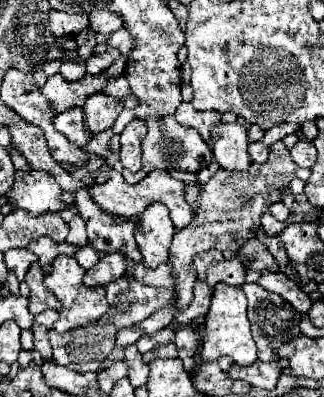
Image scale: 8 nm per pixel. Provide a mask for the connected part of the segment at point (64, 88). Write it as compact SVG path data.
M120 56L108 70L104 70L98 76L86 74L82 80L78 82L66 82L60 74L48 78L48 82L42 86L44 96L54 104L56 112L64 112L72 106L84 106L88 94L96 94L102 90L102 86L106 84L108 78L116 78L120 74L124 74L126 68L126 58Z

